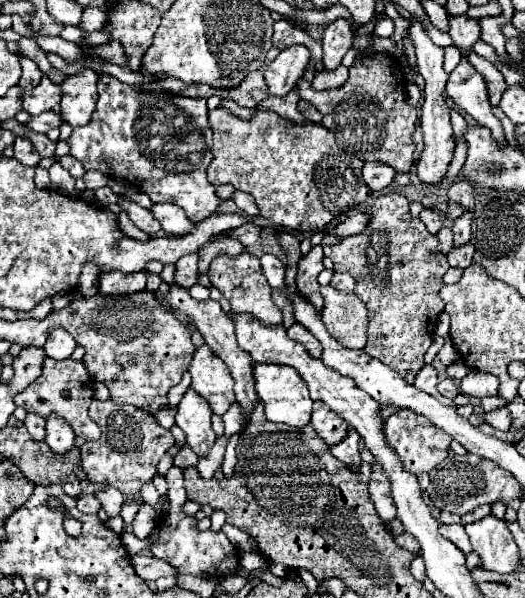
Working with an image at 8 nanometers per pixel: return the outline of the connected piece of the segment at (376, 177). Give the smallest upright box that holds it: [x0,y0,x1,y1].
[363,161,395,193]

